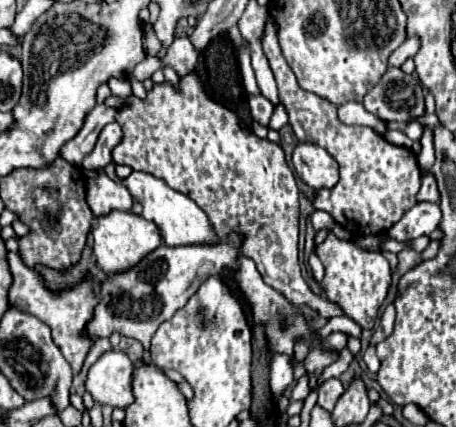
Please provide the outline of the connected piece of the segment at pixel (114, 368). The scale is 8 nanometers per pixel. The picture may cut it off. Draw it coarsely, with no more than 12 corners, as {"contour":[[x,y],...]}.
{"contour":[[110,350],[90,368],[86,390],[98,404],[126,408],[134,362]]}

